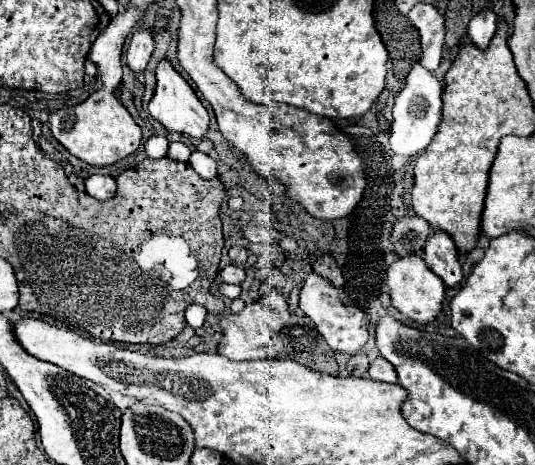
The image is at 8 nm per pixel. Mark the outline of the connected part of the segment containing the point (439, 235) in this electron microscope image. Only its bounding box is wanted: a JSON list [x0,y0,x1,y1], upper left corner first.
[424,229,462,287]

